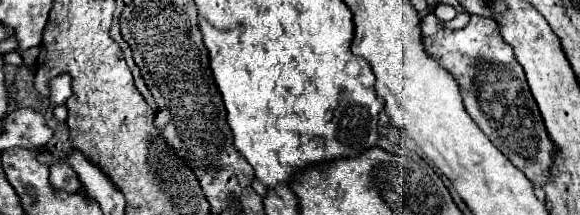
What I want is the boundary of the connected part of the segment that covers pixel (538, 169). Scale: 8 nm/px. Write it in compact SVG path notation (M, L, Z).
M472 16L472 20L468 22L468 26L460 28L460 30L438 30L432 36L424 38L424 46L428 50L430 56L434 56L440 64L444 64L444 68L448 72L452 72L452 76L458 80L460 84L460 94L464 98L464 106L468 110L468 114L472 116L472 120L480 126L480 130L492 140L492 144L518 168L526 174L526 178L534 184L534 186L542 186L544 184L544 176L550 176L550 168L554 164L554 154L556 154L556 146L552 146L550 136L546 132L544 120L540 116L540 110L530 94L530 88L526 84L526 76L522 66L516 62L512 46L504 42L504 38L500 36L498 24L492 18L484 18L484 16Z

